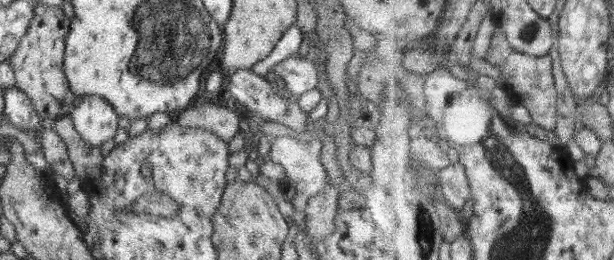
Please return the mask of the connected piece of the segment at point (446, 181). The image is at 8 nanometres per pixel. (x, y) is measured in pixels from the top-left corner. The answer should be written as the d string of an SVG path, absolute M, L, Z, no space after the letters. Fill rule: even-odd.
M462 162L455 163L441 171L441 189L451 206L458 212L474 199L474 190L468 170Z

